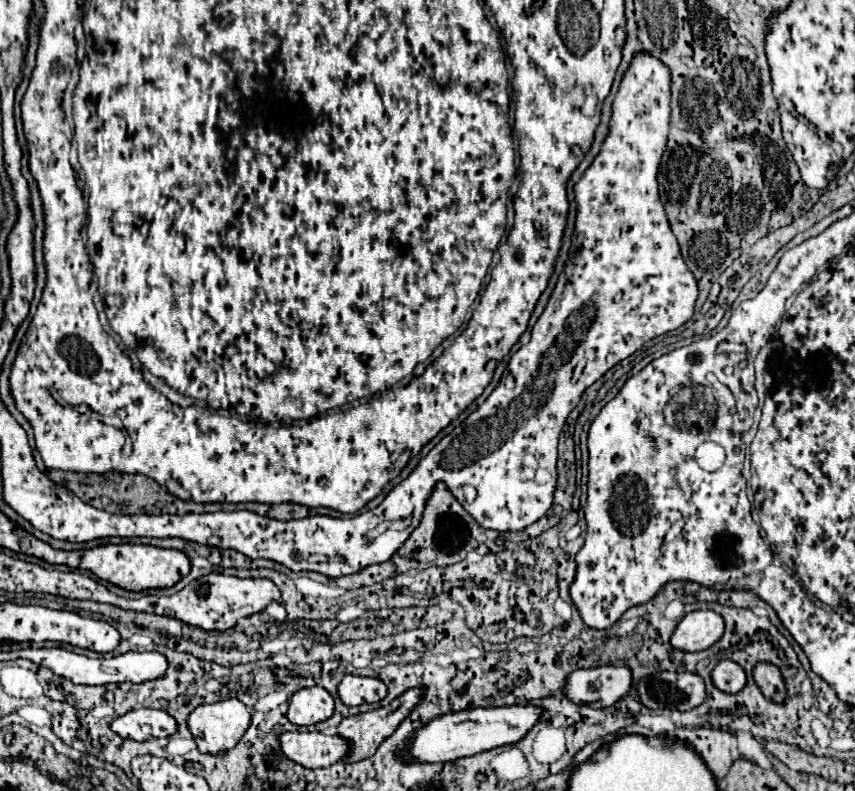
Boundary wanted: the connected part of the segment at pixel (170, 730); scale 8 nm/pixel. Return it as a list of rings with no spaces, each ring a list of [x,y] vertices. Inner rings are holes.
[[[137,708],[113,720],[111,730],[121,738],[147,740],[147,738],[167,738],[177,732],[177,722],[165,710]]]

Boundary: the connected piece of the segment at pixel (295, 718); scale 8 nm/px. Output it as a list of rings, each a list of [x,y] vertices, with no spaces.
[[[321,686],[303,688],[293,694],[289,702],[289,720],[297,726],[311,726],[331,718],[333,714],[333,698]]]

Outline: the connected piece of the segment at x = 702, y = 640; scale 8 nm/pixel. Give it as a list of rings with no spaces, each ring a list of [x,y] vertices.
[[[695,610],[685,614],[679,622],[671,644],[685,652],[699,652],[711,648],[725,632],[725,622],[721,614],[713,610]]]

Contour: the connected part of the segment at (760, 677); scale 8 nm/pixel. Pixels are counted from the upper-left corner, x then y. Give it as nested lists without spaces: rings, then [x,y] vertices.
[[[757,664],[755,666],[755,674],[753,674],[757,686],[761,688],[763,696],[771,702],[783,704],[787,698],[787,688],[785,688],[785,680],[781,676],[781,670],[773,664]]]

